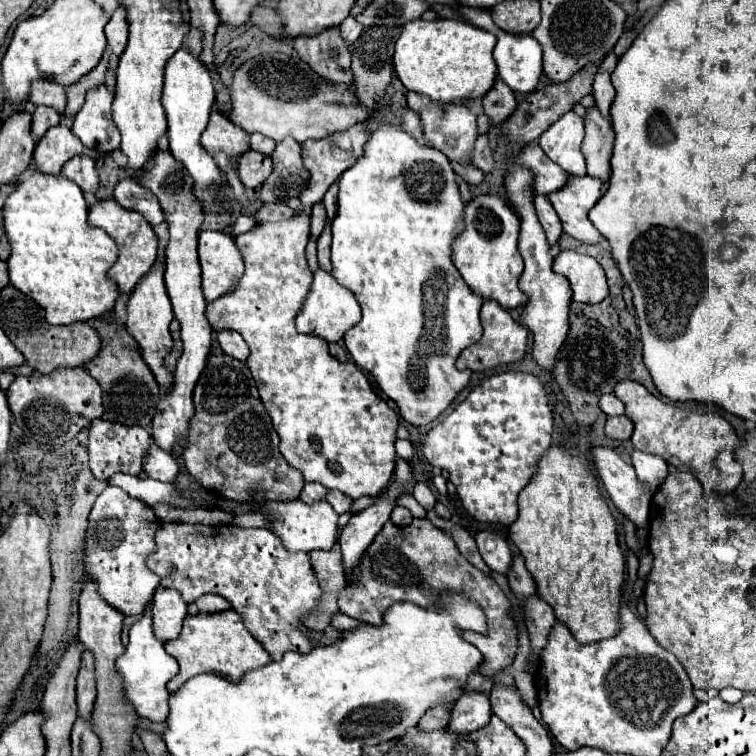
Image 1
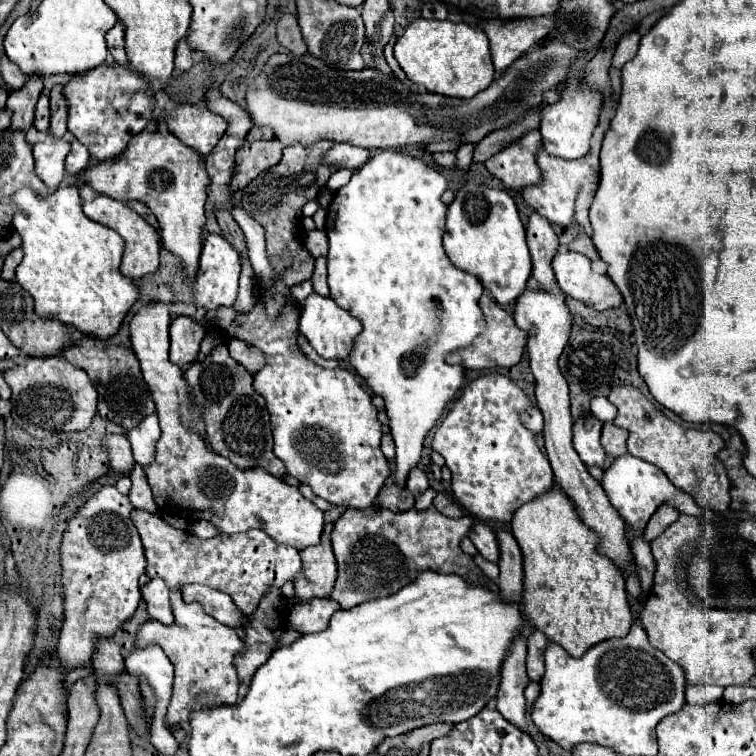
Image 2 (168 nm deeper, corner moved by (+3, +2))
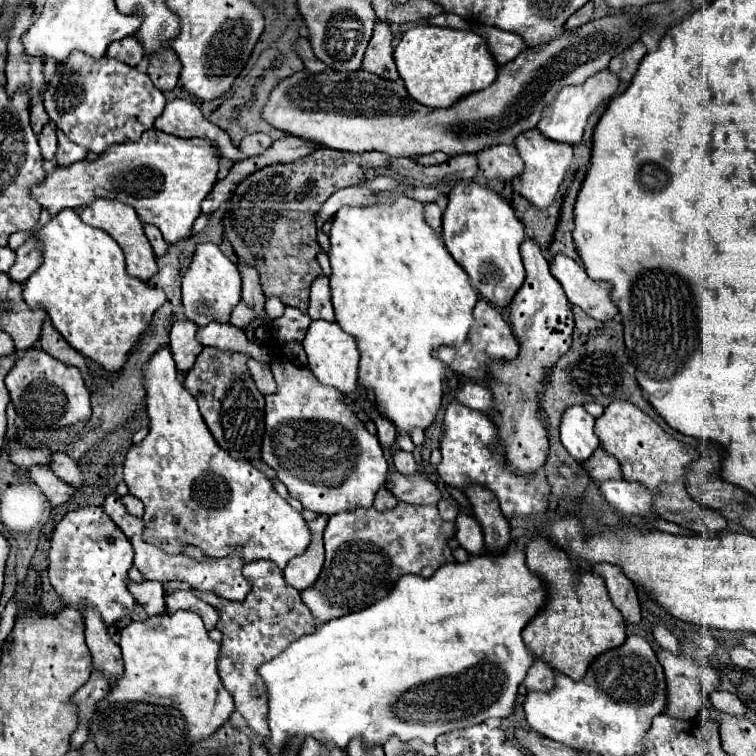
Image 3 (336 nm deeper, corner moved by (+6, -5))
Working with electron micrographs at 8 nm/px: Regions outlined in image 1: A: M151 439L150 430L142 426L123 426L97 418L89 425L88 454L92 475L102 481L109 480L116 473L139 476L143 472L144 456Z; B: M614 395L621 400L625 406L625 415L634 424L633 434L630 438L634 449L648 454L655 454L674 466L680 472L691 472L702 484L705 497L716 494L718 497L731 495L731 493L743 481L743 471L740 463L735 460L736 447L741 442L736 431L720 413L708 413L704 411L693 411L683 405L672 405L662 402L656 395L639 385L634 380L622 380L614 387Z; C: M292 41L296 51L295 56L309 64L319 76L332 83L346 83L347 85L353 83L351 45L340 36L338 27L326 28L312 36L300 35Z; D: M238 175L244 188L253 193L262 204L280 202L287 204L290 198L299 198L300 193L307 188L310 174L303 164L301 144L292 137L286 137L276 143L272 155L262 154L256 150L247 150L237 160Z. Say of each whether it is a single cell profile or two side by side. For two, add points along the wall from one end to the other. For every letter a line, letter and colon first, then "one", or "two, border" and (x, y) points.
A: one
B: one
C: one
D: two, border (271, 155), (271, 171), (253, 193)

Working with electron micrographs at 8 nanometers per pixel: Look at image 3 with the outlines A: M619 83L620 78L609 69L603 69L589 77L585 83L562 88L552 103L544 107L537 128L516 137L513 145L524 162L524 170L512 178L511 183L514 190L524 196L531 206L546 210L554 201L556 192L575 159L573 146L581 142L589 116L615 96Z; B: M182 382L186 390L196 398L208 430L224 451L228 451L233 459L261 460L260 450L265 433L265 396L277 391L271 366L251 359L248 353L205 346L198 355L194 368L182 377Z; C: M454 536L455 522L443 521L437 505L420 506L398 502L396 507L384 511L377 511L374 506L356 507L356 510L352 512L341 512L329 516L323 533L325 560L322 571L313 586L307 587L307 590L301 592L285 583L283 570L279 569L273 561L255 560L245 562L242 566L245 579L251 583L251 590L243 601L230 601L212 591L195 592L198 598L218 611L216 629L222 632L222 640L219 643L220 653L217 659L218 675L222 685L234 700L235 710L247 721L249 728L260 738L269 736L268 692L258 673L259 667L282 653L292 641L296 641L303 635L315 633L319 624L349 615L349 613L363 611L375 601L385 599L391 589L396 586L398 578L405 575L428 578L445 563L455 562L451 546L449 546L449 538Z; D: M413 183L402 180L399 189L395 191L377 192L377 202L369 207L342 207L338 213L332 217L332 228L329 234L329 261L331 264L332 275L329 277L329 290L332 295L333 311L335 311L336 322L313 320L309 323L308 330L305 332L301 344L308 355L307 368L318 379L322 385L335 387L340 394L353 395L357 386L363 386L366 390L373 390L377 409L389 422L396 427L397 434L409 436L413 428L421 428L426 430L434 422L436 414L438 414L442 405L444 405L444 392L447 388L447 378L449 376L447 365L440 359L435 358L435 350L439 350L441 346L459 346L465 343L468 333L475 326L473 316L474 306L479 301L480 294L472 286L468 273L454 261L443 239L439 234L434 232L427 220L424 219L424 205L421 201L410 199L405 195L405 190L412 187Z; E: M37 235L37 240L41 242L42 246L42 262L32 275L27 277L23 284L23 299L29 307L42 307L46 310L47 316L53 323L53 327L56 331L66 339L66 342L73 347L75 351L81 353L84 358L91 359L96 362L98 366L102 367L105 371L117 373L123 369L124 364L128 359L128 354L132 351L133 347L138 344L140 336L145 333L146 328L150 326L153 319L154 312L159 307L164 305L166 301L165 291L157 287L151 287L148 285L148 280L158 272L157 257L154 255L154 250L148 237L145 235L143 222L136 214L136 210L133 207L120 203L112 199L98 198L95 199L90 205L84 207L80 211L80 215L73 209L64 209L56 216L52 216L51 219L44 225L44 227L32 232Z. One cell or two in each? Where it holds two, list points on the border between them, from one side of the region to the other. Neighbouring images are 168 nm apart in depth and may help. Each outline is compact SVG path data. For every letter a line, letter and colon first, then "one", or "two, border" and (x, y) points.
A: two, border (537, 127), (547, 138), (573, 145)
B: two, border (250, 357), (247, 360), (246, 366), (251, 374), (253, 383), (264, 396)
C: two, border (301, 592), (300, 598), (302, 602), (319, 623)
D: two, border (337, 321), (337, 324), (355, 340), (360, 356), (357, 377), (359, 384)
E: two, border (79, 215), (83, 222), (101, 228), (121, 248), (126, 271), (146, 282)

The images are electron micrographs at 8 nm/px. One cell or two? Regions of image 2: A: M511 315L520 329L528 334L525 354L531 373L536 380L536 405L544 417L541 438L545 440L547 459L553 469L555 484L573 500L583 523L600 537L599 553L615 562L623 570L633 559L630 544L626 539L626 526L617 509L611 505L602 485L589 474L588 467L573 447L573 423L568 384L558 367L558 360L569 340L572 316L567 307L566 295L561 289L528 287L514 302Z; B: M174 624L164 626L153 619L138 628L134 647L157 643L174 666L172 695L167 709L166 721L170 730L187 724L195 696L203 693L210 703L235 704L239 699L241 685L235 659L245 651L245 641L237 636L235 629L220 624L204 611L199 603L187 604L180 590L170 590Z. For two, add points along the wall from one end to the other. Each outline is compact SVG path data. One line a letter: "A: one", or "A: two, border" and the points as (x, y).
A: one
B: one

